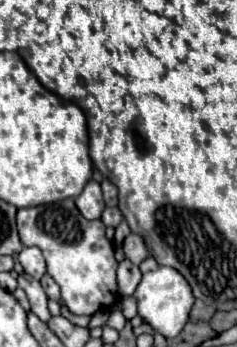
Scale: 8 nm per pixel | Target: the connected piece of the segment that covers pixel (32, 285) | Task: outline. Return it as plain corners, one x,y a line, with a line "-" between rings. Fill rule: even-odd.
20,275
18,277
18,285
26,291
26,295
28,295
28,299
30,299
30,309
46,323
46,321
50,321
50,311
48,311
48,295
44,293
44,289
42,289
42,285
36,281
36,279
32,279
30,275

